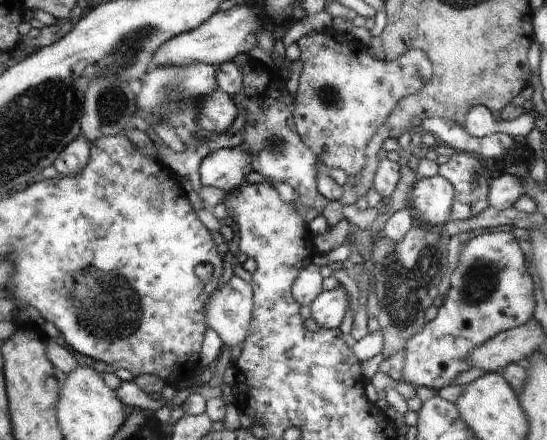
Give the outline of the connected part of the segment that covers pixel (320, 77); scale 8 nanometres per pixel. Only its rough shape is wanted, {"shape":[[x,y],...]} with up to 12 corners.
{"shape":[[331,28],[297,42],[295,131],[352,186],[366,147],[433,77]]}

